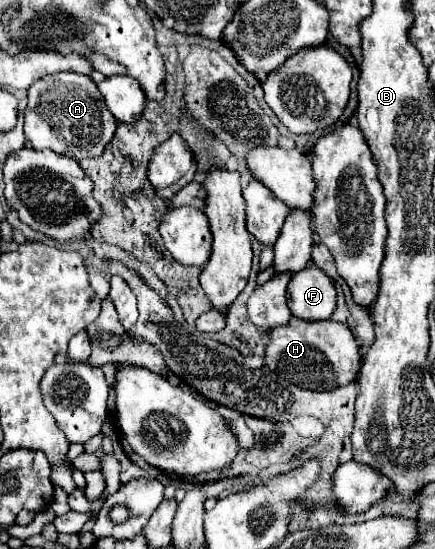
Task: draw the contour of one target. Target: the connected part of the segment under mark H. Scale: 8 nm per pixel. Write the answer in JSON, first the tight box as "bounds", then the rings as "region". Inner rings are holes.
{"bounds":[266,318,362,392],"region":[[[290,318],[286,326],[270,330],[270,344],[266,346],[266,366],[282,376],[288,376],[288,382],[292,382],[298,388],[330,392],[358,378],[362,358],[360,346],[348,324],[334,320],[306,322]]]}

